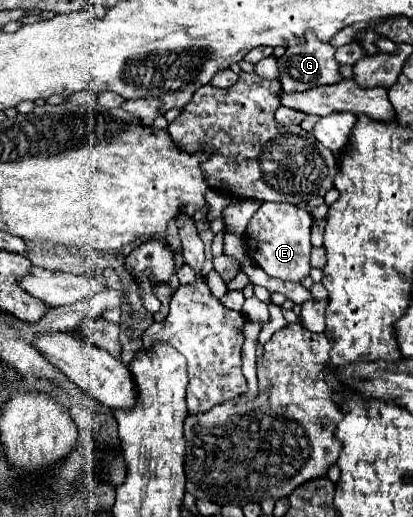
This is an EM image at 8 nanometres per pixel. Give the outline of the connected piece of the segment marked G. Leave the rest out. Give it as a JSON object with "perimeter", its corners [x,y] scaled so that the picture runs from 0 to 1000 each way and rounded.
{"perimeter":[[[748,74],[738,85],[695,93],[676,112],[676,155],[685,162],[685,178],[738,178],[777,162],[821,159],[821,124],[806,104],[811,93],[768,74]]]}

